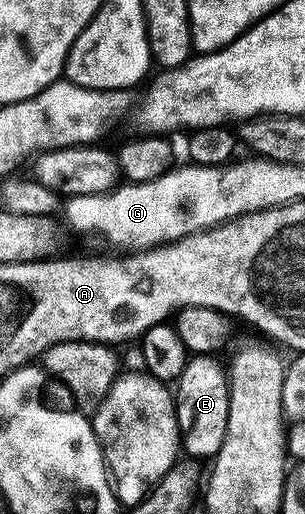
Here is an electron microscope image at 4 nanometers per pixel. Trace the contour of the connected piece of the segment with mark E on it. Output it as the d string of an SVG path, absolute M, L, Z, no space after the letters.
M211 355L188 358L187 368L177 380L179 392L174 392L175 416L179 422L181 447L195 459L210 460L221 449L229 421L229 375Z

